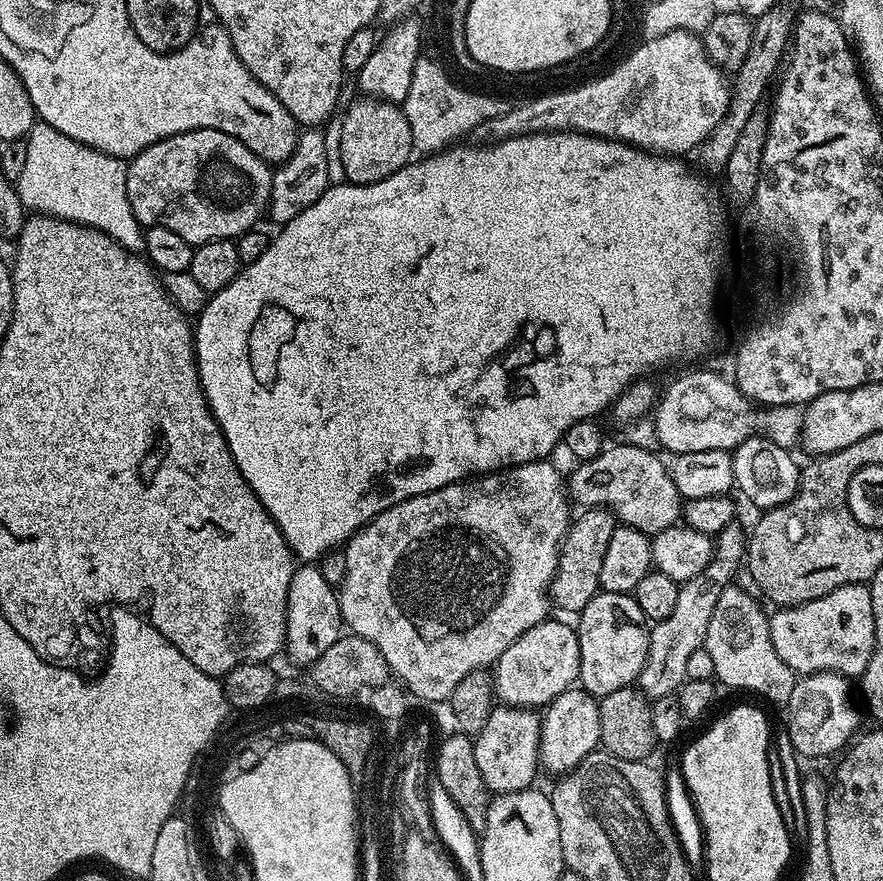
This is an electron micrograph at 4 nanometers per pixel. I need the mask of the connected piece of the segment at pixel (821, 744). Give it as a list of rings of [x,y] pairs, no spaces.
[[[815,672],[797,679],[792,694],[784,705],[784,730],[799,757],[820,758],[836,751],[839,753],[855,737],[858,710],[854,706],[849,684],[847,677],[836,672]]]

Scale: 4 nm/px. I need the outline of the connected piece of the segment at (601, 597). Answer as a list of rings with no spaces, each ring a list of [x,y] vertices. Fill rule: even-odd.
[[[600,590],[578,613],[578,619],[579,687],[597,698],[614,694],[614,690],[633,687],[640,679],[642,666],[646,666],[650,631],[635,595]]]

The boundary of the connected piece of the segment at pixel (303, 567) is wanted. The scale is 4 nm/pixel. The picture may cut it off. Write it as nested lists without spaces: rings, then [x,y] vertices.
[[[304,562],[293,571],[288,591],[288,609],[286,610],[286,628],[289,631],[292,654],[296,660],[310,660],[313,656],[321,657],[336,639],[342,635],[342,621],[340,618],[340,597],[337,589],[322,578],[319,567],[312,562]]]

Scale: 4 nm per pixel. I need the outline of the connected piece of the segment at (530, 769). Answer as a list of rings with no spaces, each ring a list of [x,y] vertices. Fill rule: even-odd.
[[[511,706],[493,707],[490,718],[486,718],[486,726],[474,737],[474,758],[478,761],[478,771],[482,773],[482,782],[489,793],[517,792],[523,788],[533,787],[532,780],[540,768],[540,721],[539,711],[531,708],[513,708]]]

